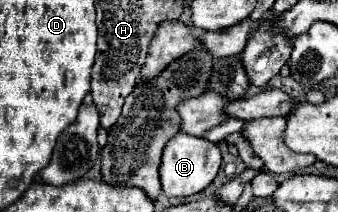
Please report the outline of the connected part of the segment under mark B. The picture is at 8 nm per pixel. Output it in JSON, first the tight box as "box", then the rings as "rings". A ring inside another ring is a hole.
{"box":[160,132,222,196],"rings":[[[178,132],[178,136],[174,136],[174,140],[170,140],[170,144],[166,144],[164,148],[164,156],[160,164],[162,194],[164,196],[192,196],[192,194],[202,192],[216,178],[220,162],[222,158],[220,158],[218,144]]]}

